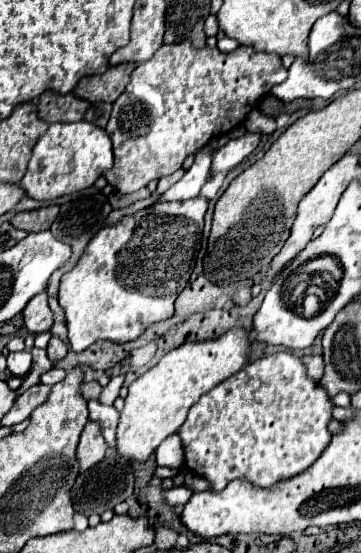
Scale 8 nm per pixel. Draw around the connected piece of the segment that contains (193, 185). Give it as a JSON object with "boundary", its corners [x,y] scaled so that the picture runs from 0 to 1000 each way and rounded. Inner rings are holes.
{"boundary":[[[615,246],[615,250],[598,250],[587,253],[582,260],[571,260],[548,278],[543,278],[543,289],[532,297],[532,304],[460,347],[443,354],[438,365],[482,365],[482,362],[521,362],[521,358],[537,358],[554,351],[554,340],[571,333],[571,325],[582,322],[582,297],[587,297],[587,282],[593,275],[626,260],[637,250],[632,246]]]}

